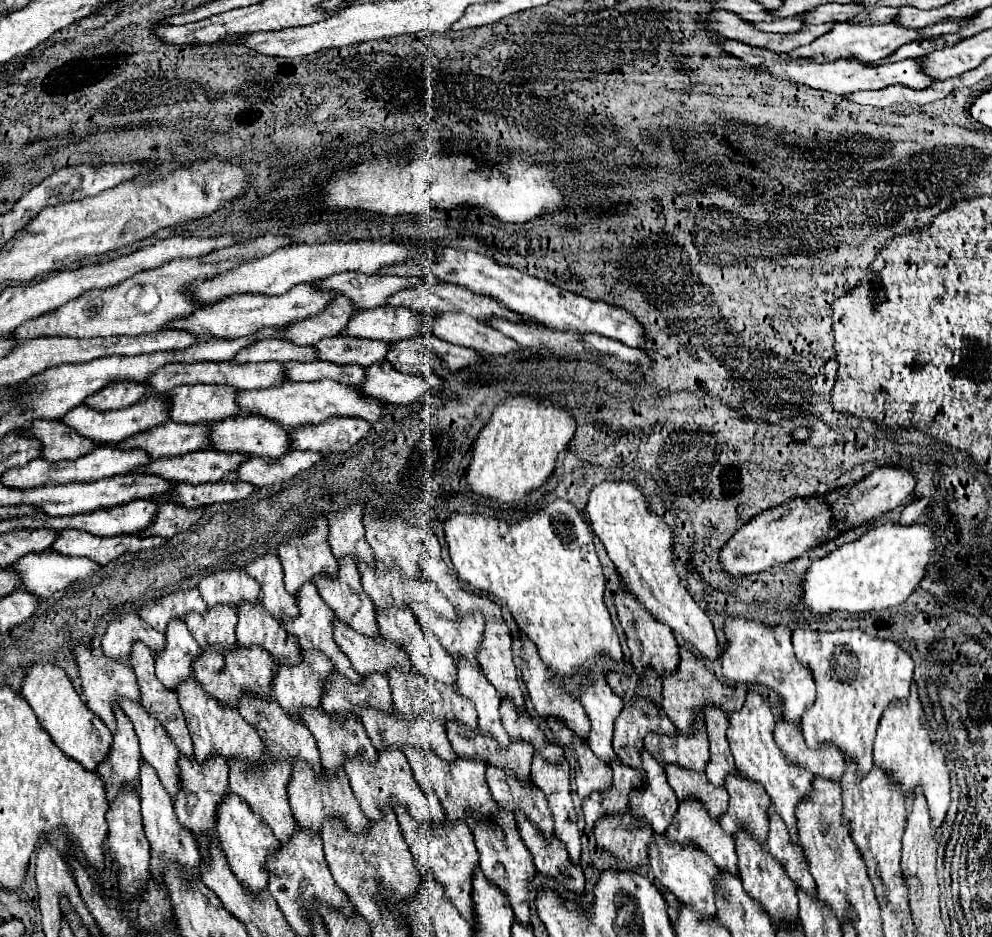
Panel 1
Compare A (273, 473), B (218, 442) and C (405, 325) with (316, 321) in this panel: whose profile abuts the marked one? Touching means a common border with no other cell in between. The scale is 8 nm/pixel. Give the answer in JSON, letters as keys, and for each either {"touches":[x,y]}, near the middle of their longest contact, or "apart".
{"A":"apart","B":"apart","C":{"touches":[348,322]}}

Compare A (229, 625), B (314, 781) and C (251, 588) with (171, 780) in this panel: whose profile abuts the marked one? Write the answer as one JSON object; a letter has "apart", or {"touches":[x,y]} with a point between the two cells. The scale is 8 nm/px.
{"A":"apart","B":"apart","C":"apart"}

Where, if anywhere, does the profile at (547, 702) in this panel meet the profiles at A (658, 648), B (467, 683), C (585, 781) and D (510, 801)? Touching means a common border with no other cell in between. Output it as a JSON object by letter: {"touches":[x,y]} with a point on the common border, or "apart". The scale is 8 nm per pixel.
{"A":"apart","B":"apart","C":{"touches":[566,725]},"D":"apart"}

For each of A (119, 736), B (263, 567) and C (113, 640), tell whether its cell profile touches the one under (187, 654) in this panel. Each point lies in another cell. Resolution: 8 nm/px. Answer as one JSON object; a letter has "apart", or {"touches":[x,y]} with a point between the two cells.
{"A":"apart","B":"apart","C":{"touches":[163,645]}}

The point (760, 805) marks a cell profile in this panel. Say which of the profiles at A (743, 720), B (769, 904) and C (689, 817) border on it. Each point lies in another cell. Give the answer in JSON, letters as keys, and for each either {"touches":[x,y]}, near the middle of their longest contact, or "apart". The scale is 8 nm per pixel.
{"A":{"touches":[757,782]},"B":{"touches":[750,833]},"C":{"touches":[723,829]}}

